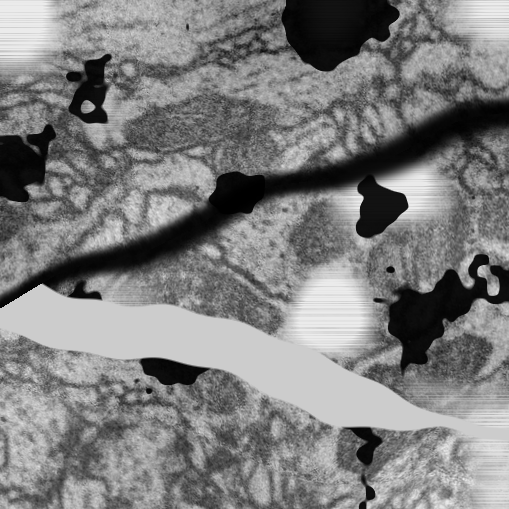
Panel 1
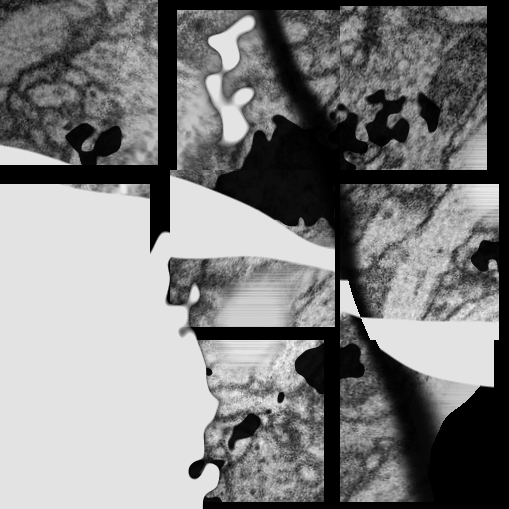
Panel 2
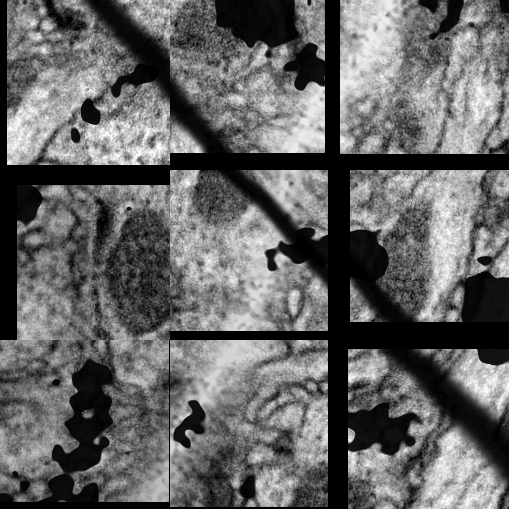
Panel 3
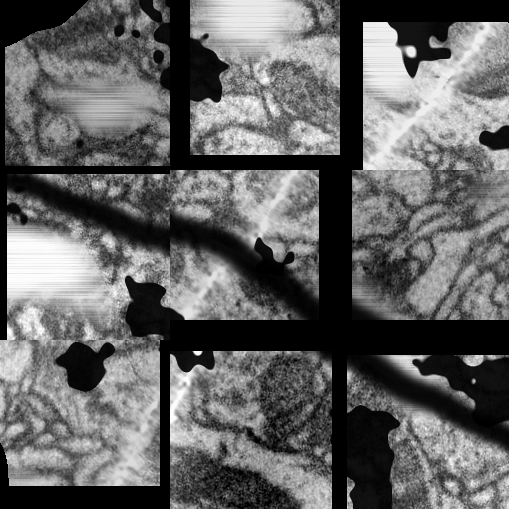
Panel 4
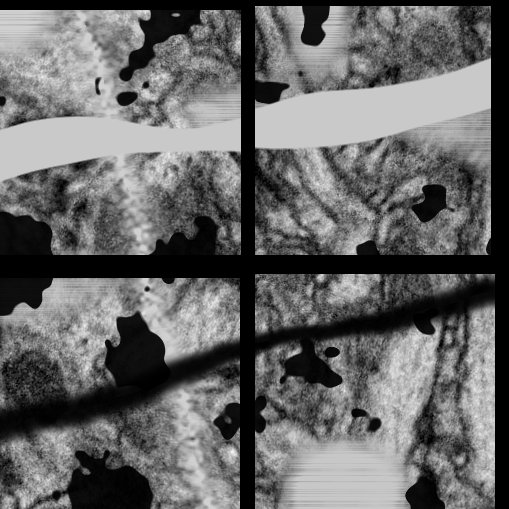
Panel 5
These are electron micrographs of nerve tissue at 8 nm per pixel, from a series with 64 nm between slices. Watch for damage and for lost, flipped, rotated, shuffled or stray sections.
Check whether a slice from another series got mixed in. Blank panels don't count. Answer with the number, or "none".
none

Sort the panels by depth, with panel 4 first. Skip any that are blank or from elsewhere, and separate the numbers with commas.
4, 1, 5, 2, 3

